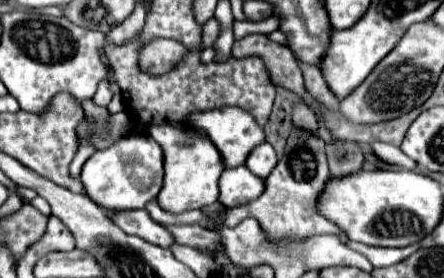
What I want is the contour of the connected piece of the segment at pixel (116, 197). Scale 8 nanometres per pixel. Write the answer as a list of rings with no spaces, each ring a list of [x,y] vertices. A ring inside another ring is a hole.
[[[129,135],[89,157],[81,171],[85,195],[103,211],[143,209],[163,185],[163,153],[149,135]]]

